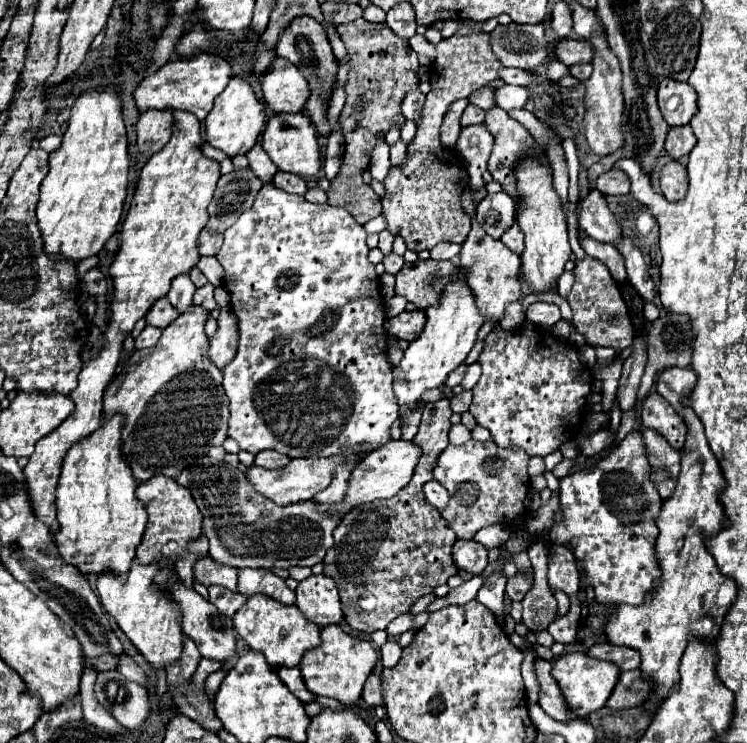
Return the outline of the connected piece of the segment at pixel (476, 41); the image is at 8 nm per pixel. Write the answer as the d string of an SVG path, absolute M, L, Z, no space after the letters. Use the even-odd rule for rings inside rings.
M463 25L453 37L441 39L437 43L437 59L431 65L429 81L431 91L427 93L423 119L417 125L417 135L407 147L407 159L401 167L391 167L383 185L387 195L381 199L383 213L387 217L387 229L393 235L401 235L409 249L423 251L435 247L439 241L463 243L471 219L463 213L459 197L469 175L459 161L453 161L455 153L439 143L439 127L449 109L449 105L461 97L469 97L479 87L489 85L499 79L499 69L503 63L491 53L491 35L479 27Z

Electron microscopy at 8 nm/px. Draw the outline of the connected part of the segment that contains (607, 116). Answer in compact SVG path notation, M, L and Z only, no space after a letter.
M593 35L591 45L595 49L595 57L591 61L593 75L585 81L585 137L589 147L597 155L609 155L623 145L623 131L621 131L621 113L623 113L623 95L621 95L621 71L615 53L609 49L605 35Z

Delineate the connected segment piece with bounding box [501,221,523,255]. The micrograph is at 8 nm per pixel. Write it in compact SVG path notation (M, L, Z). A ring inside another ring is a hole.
M515 221L515 225L513 225L511 229L507 229L507 233L503 233L501 241L503 241L511 251L515 251L517 255L521 255L521 251L523 251L523 231L519 231L517 221Z

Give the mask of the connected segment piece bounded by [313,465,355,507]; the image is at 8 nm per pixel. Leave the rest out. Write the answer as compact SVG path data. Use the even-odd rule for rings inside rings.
M347 465L347 467L339 467L337 473L335 473L335 479L331 481L329 489L323 491L323 493L317 493L313 497L313 503L317 505L339 505L343 503L345 499L345 491L347 491L347 481L349 481L349 475L353 471L355 465Z

